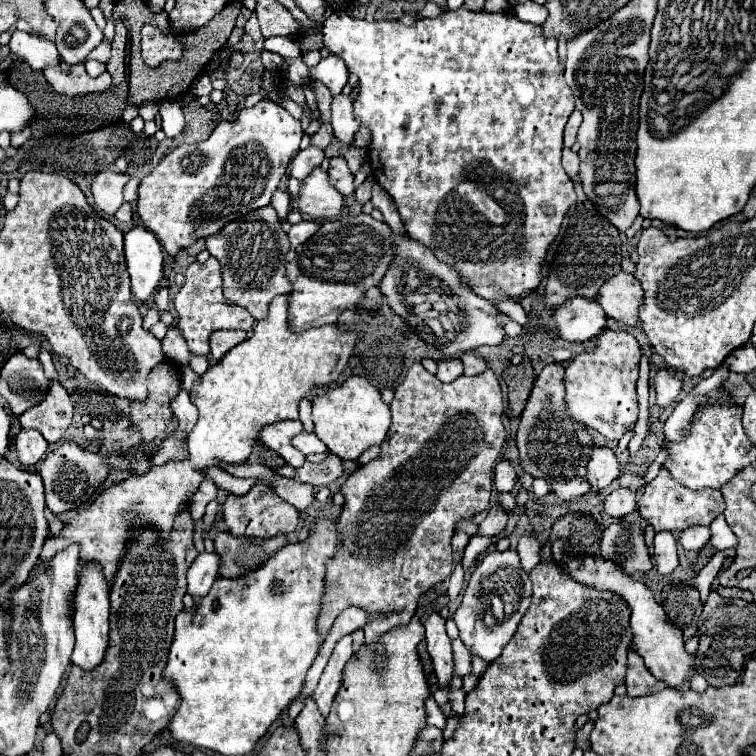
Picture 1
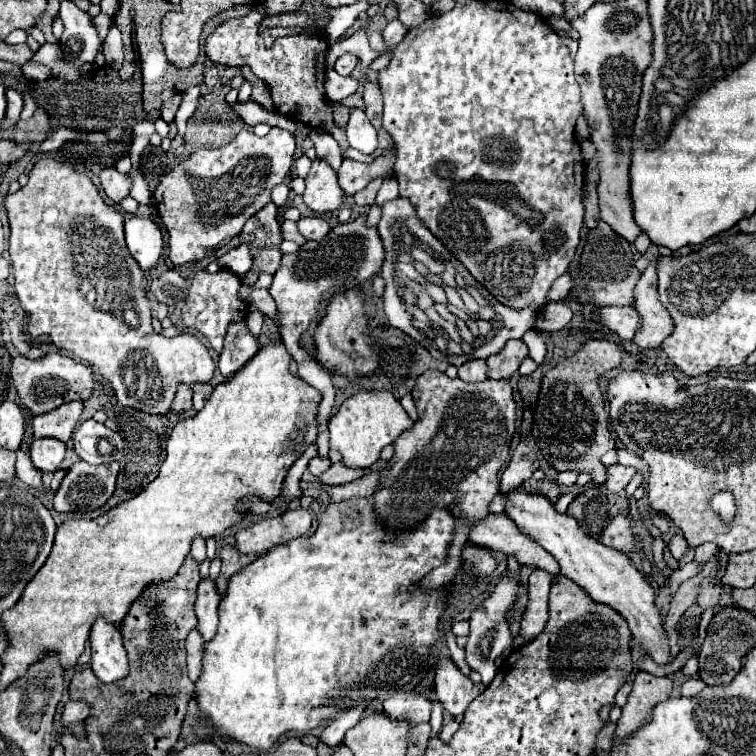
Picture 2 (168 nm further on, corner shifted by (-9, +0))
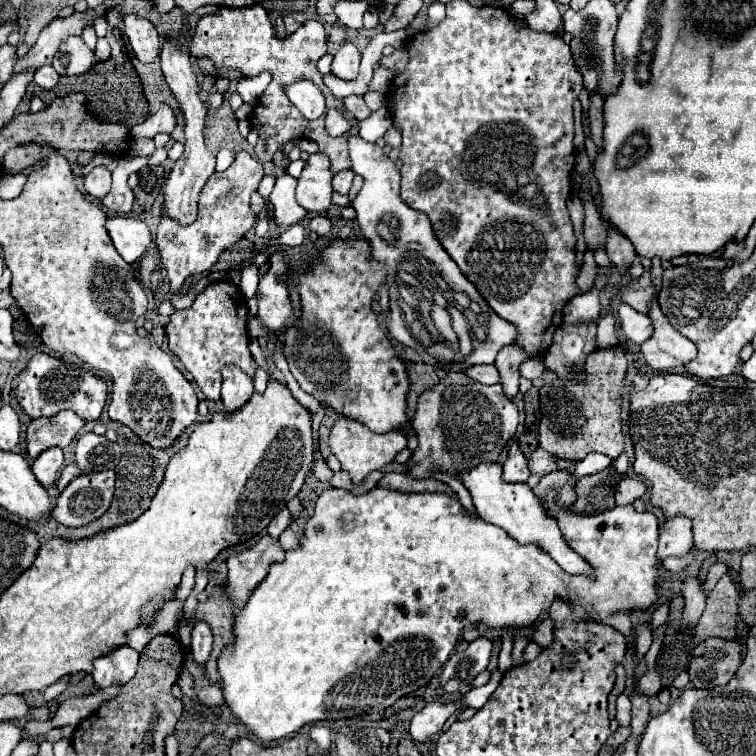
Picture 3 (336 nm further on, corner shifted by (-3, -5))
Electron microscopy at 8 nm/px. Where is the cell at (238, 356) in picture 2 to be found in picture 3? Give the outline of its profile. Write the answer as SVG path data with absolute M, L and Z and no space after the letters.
M223 367L221 375L221 401L225 405L225 411L235 411L243 407L253 393L253 379L245 371L239 371L239 367Z

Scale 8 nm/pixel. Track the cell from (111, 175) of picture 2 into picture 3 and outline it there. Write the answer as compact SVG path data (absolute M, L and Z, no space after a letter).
M95 167L85 175L85 191L97 199L103 199L111 191L111 171L105 167Z

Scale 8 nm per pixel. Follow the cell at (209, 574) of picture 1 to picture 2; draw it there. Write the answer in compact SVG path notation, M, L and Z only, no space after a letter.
M201 580L197 588L197 602L195 602L195 614L197 614L197 630L203 636L203 642L213 640L217 634L217 608L219 608L221 596L217 594L215 582Z

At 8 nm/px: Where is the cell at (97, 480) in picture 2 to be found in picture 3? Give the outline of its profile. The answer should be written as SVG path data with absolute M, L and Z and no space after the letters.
M115 471L81 473L57 497L53 519L67 527L81 527L101 517L113 499Z

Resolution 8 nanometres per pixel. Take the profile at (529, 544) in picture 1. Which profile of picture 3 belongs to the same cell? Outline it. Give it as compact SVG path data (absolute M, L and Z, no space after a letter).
M543 619L531 633L533 641L541 647L547 647L553 641L553 621L551 619Z

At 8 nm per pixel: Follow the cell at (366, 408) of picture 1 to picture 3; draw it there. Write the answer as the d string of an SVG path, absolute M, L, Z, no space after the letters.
M339 417L335 421L335 425L331 427L331 433L329 433L329 447L331 447L331 453L341 461L341 467L351 475L351 479L355 483L363 481L371 471L375 469L381 469L383 465L391 463L393 457L407 447L407 437L405 433L401 433L401 429L395 429L395 431L389 431L389 433L373 433L369 427L365 427L363 423L355 421L355 419L349 419L349 417Z

